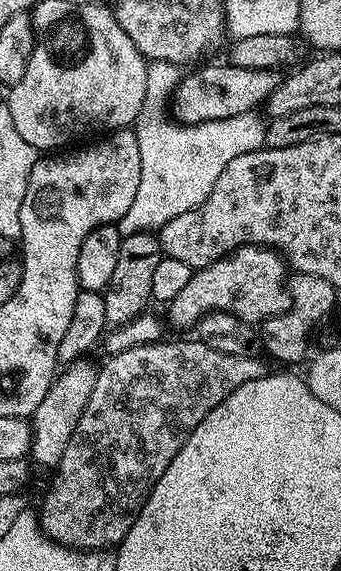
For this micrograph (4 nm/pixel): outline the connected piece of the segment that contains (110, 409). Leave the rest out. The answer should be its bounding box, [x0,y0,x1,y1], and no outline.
[37,340,269,550]

